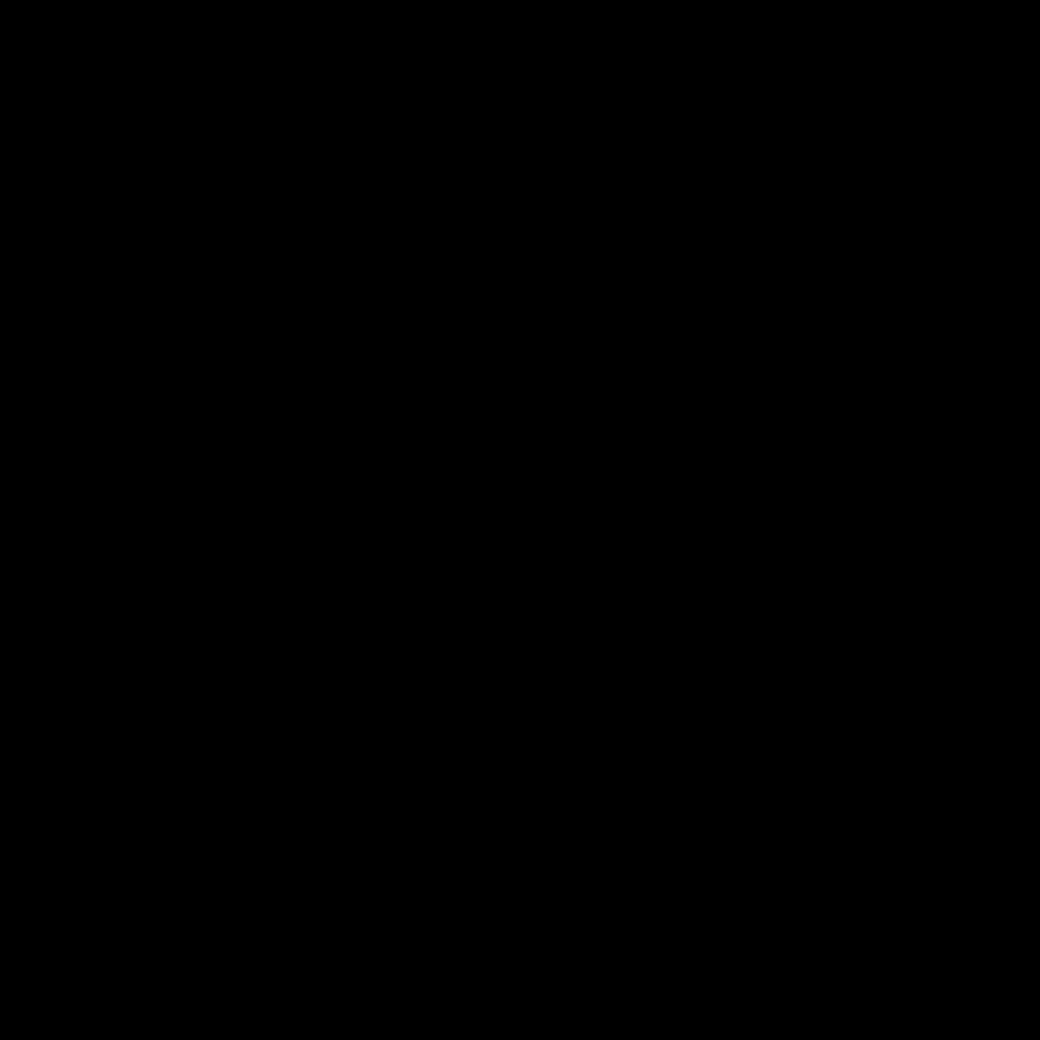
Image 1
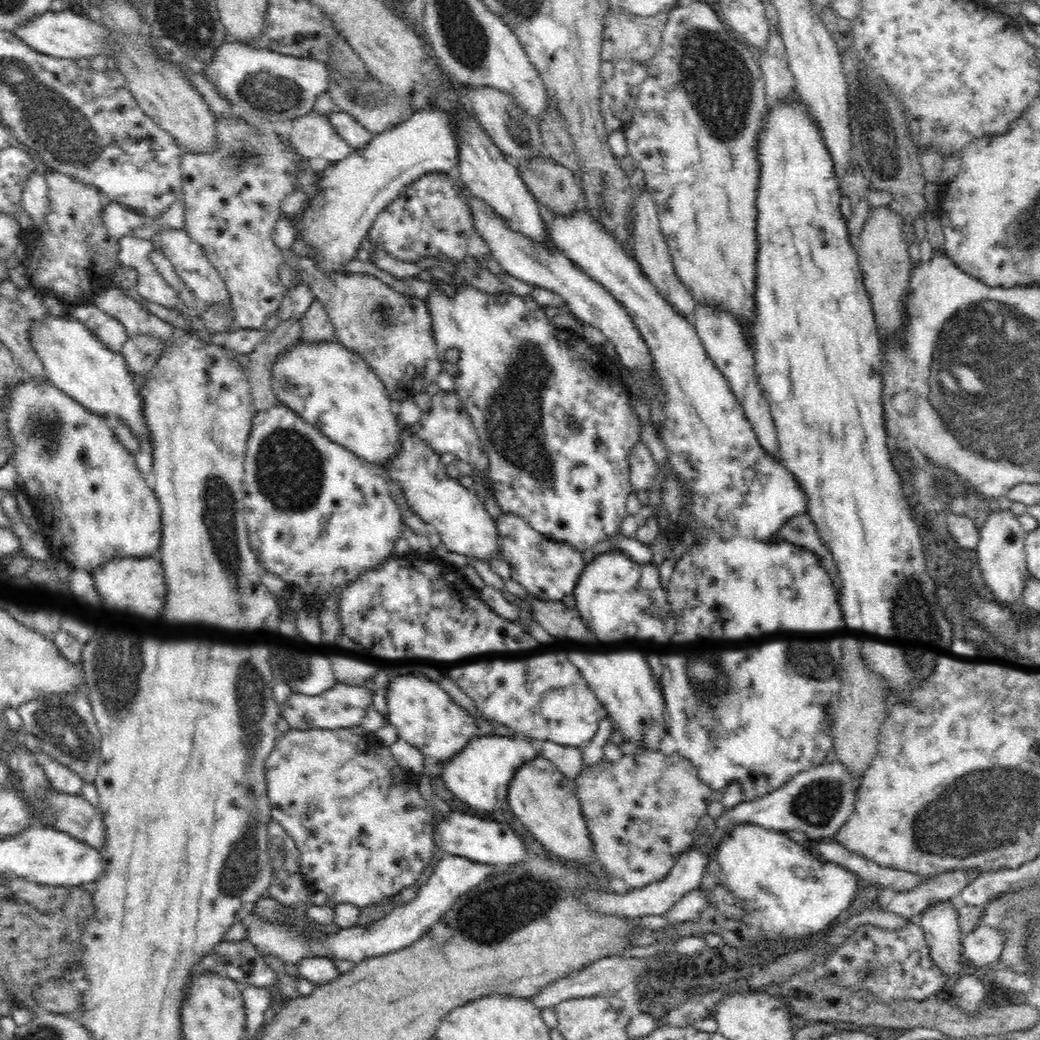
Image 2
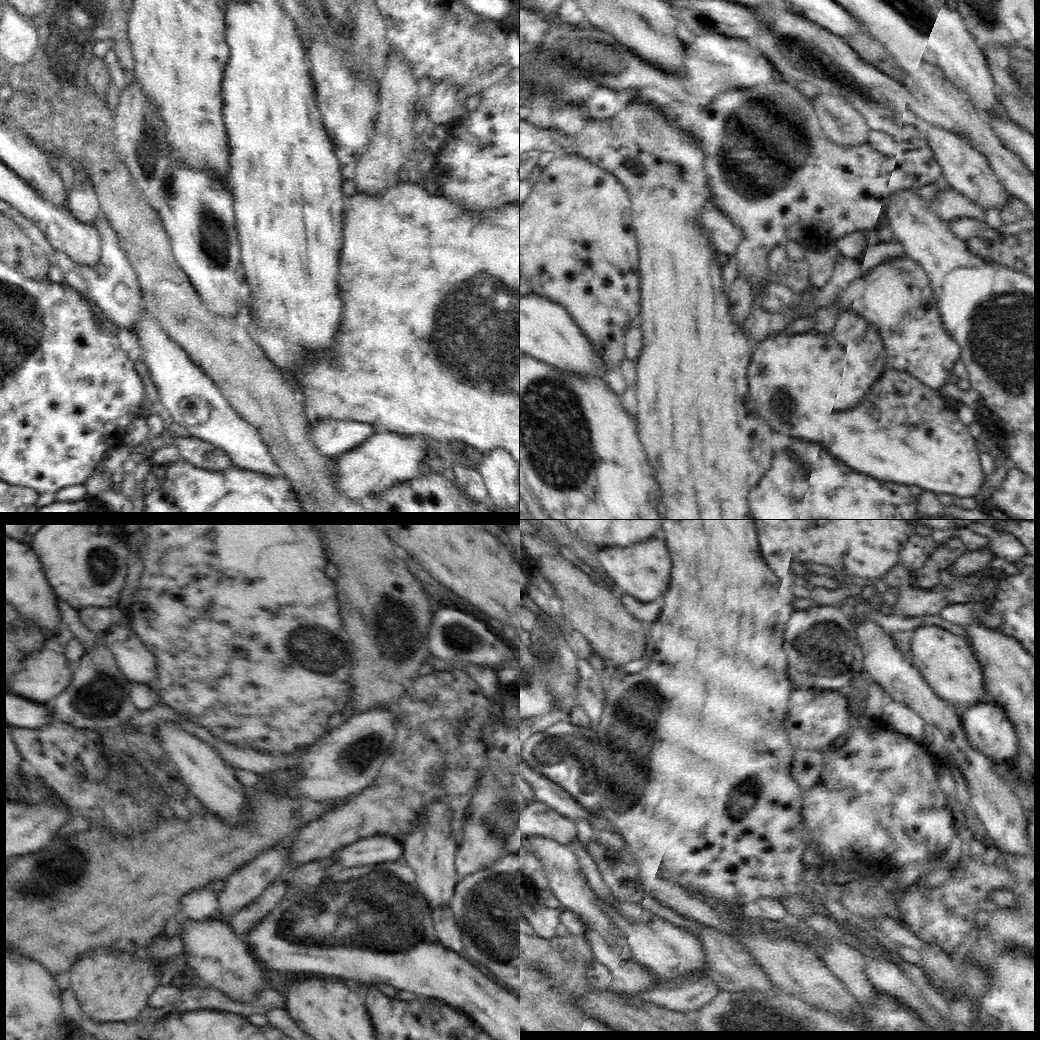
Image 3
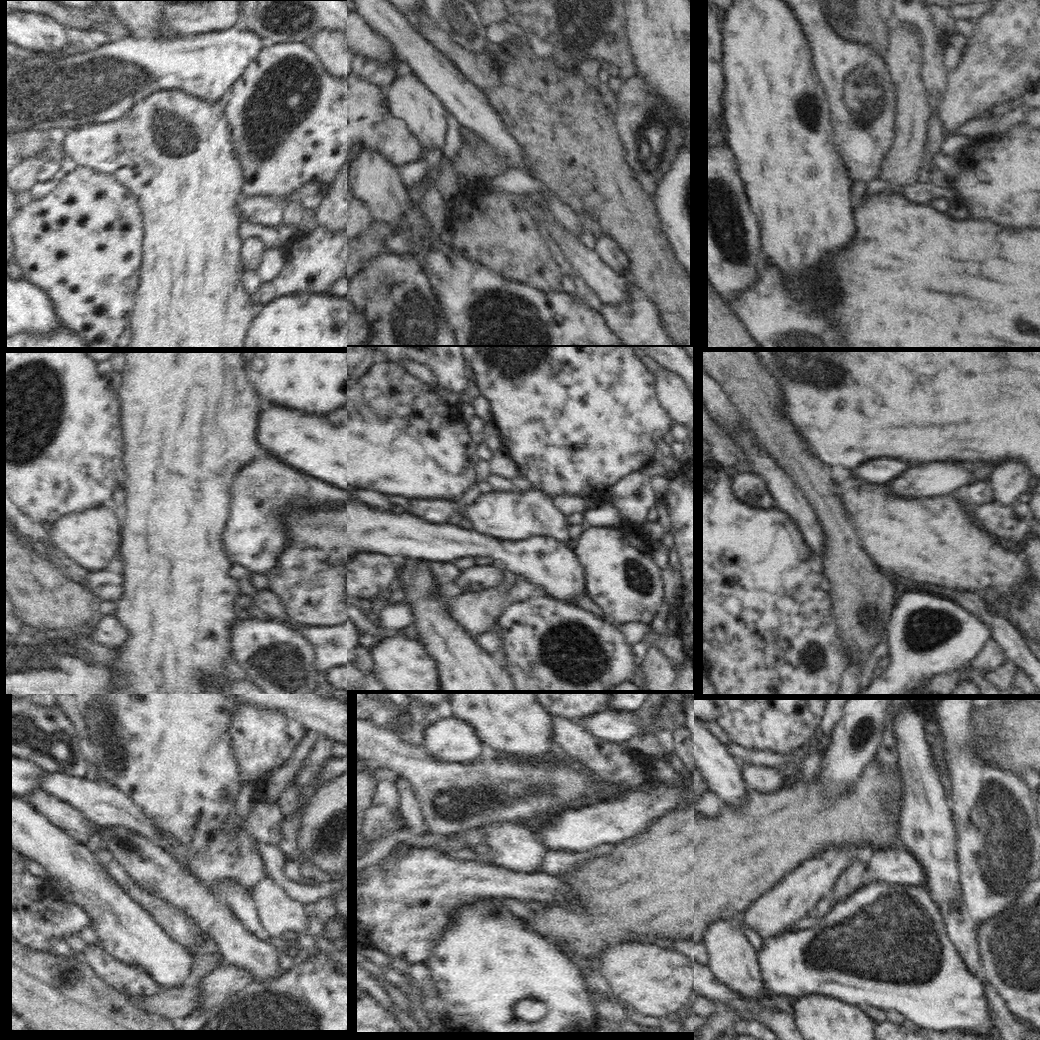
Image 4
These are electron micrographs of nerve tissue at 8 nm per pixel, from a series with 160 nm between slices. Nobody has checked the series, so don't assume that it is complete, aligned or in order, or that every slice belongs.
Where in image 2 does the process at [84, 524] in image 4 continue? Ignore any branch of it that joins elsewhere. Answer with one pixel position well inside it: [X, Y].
[133, 591]

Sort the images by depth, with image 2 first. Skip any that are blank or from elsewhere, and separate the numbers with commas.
2, 3, 4

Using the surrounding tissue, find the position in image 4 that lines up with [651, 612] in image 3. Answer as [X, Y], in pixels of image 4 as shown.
[100, 586]

